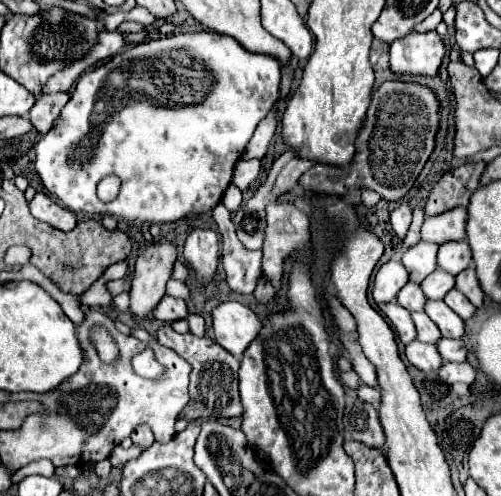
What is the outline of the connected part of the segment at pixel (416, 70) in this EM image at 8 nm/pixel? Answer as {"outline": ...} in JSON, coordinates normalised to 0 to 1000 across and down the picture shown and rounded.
{"outline":[[[820,63],[808,75],[784,83],[776,107],[780,139],[788,147],[868,151],[888,115],[888,91],[872,63]]]}

